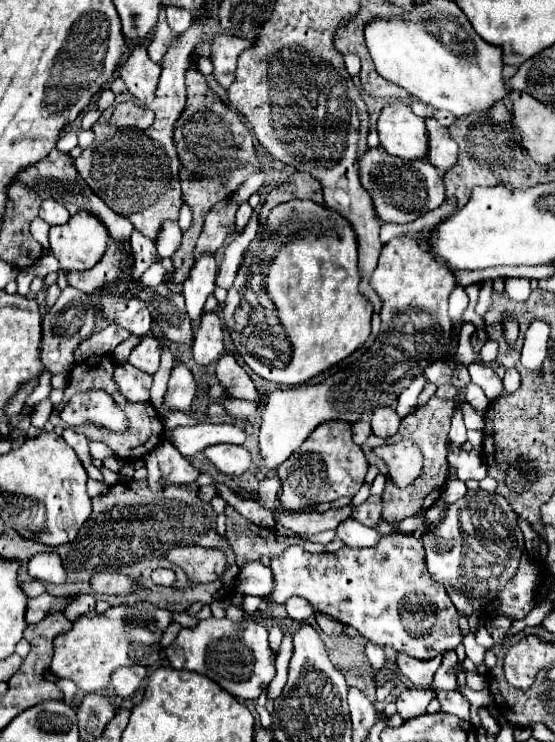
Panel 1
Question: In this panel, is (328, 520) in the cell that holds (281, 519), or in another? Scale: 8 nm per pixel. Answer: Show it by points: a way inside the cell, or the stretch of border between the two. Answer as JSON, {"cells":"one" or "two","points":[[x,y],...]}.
{"cells":"one","points":[[305,523]]}

